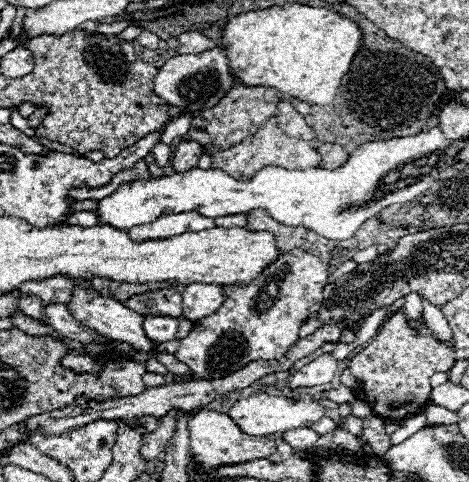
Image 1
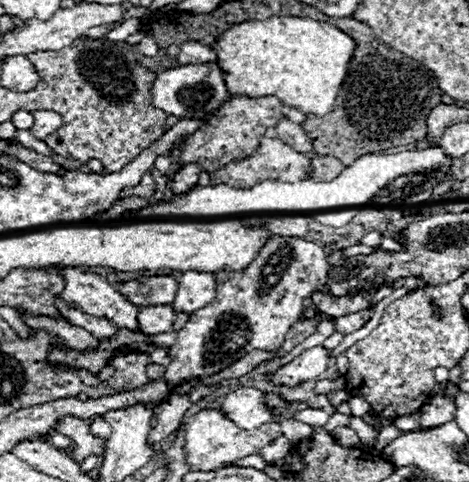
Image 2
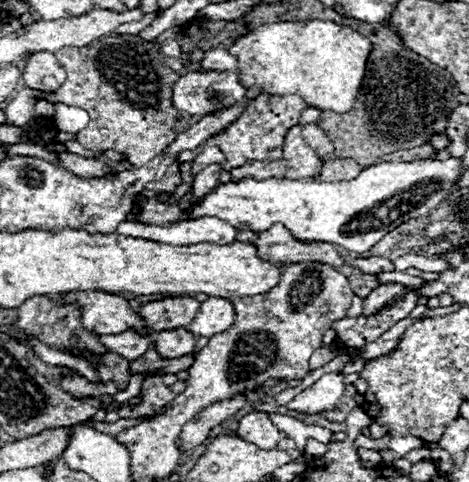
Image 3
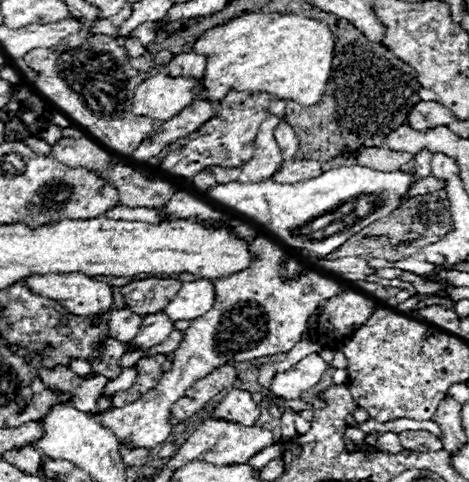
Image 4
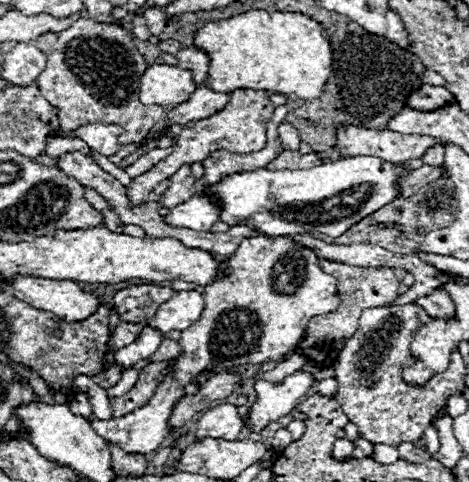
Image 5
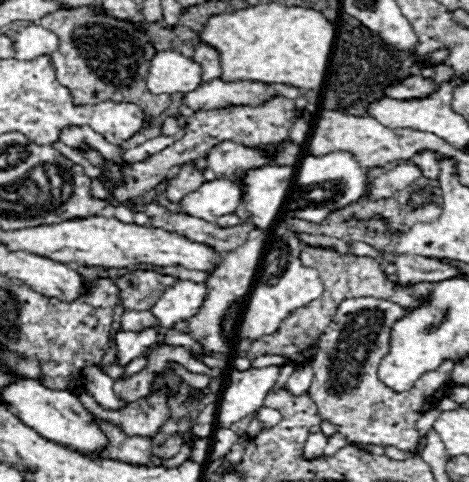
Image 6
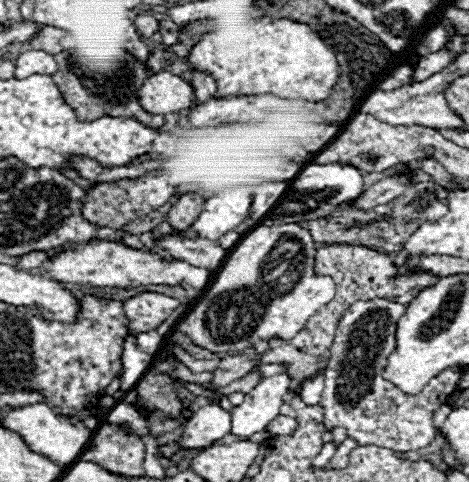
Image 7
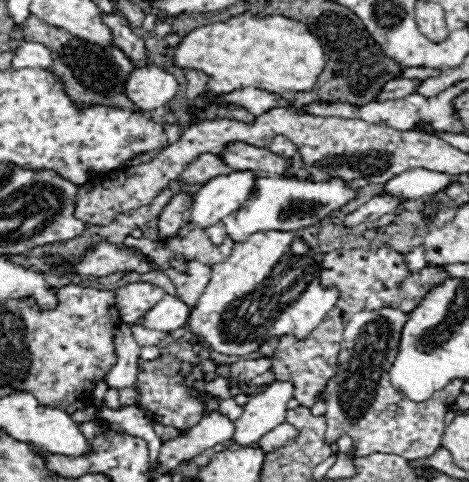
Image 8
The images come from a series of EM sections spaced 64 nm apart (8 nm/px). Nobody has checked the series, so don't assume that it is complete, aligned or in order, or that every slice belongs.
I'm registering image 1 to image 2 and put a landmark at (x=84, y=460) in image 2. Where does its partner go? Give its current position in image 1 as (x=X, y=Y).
(x=85, y=467)

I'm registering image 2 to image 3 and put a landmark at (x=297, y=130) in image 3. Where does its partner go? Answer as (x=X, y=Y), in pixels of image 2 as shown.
(x=274, y=131)

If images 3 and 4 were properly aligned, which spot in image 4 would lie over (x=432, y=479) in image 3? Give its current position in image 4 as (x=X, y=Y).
(x=419, y=457)

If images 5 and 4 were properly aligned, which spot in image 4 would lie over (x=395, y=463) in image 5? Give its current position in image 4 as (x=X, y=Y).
(x=402, y=454)

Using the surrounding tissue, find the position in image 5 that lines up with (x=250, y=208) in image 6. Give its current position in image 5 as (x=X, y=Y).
(x=238, y=215)

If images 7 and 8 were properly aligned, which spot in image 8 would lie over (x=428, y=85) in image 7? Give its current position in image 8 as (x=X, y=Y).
(x=443, y=97)

